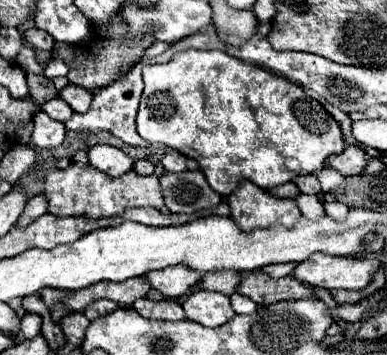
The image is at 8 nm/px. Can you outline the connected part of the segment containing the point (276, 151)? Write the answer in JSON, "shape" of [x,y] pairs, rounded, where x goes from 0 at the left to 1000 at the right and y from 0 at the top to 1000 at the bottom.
{"shape":[[[481,141],[455,169],[372,192],[372,259],[351,332],[357,377],[382,400],[429,406],[465,434],[501,445],[548,535],[589,552],[625,507],[698,535],[775,490],[811,490],[837,473],[858,434],[889,423],[873,344],[832,293],[796,276],[775,242],[698,208],[672,186],[630,180],[574,141]]]}

